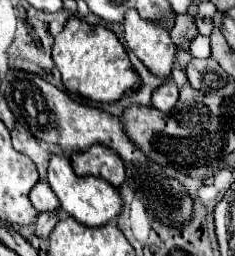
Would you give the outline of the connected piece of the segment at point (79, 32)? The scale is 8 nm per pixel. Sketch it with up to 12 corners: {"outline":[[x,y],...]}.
{"outline":[[71,17],[55,37],[63,85],[101,103],[137,79],[117,35]]}

